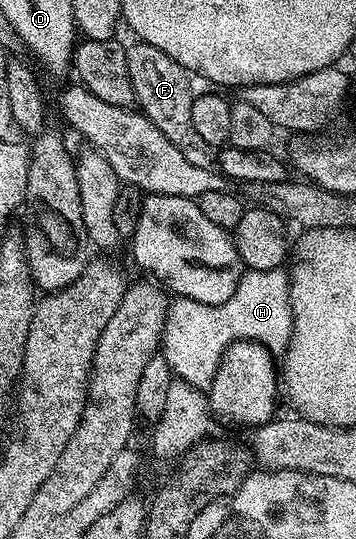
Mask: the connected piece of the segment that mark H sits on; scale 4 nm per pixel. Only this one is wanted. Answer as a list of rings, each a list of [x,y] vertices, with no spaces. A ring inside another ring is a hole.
[[[286,268],[269,271],[247,269],[237,291],[220,305],[206,305],[188,297],[170,302],[163,328],[161,352],[172,374],[199,390],[206,390],[219,366],[223,352],[235,341],[259,341],[273,355],[283,355],[291,341],[291,279]]]

